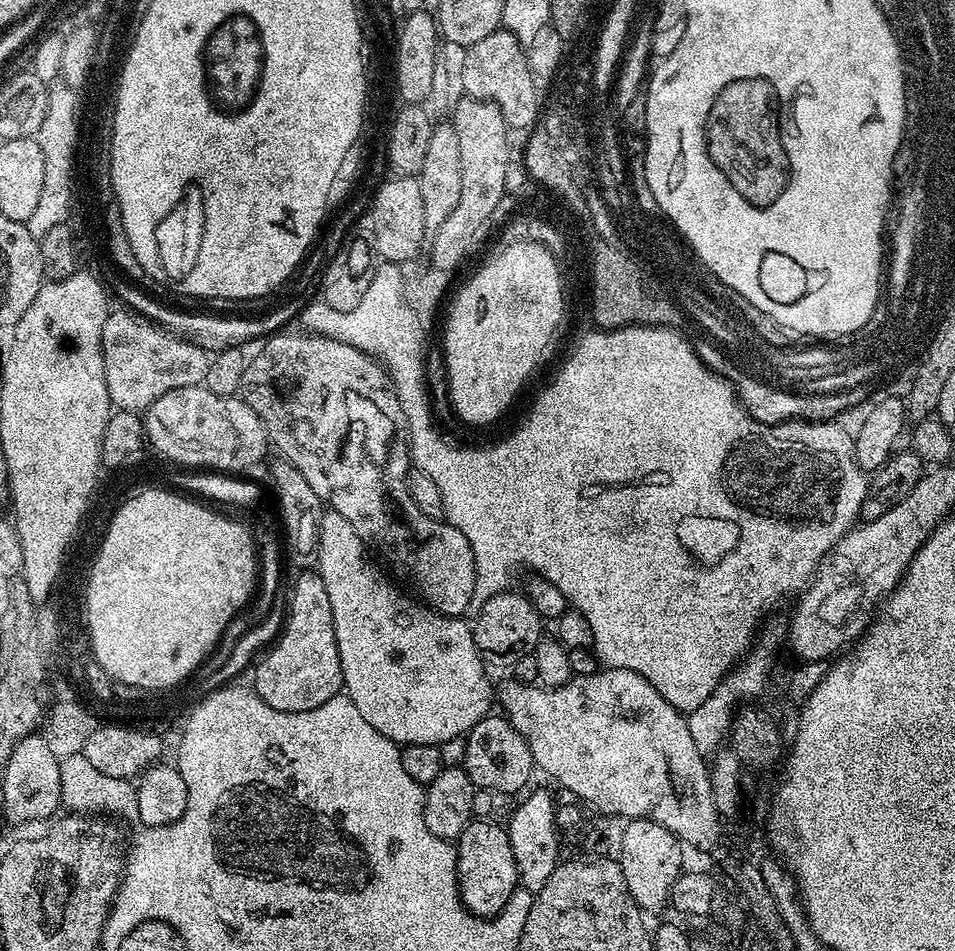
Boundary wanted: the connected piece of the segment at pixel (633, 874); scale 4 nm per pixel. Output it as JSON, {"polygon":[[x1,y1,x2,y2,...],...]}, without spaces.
{"polygon":[[629,819,624,825,626,826,620,836,618,853,622,878,626,878,626,886,640,911,648,914,651,913,652,900,660,900,663,896,665,899,668,871,683,862,686,848,679,837,656,821]]}

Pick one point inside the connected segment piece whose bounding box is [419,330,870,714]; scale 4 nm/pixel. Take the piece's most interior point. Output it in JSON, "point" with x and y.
{"point":[673,521]}

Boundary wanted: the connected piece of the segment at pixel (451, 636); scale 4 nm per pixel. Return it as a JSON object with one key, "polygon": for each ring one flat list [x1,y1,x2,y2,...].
{"polygon":[[331,510,321,511,320,534,315,544,314,556,316,552,316,560,320,563,318,571,322,582,326,586,326,594,330,594,330,610,334,614,334,634,338,642,338,654,340,655,342,674,344,675,343,691,354,702,354,706,358,706,358,714,362,714,362,718,366,722,370,722,370,726,374,726,374,730,378,730,378,734,390,738,395,744,401,746,405,744,434,744,439,746,448,739,463,737,482,717,489,715,493,711,494,686,492,690,492,684,488,681,489,669,474,646,471,627,467,623,463,624,465,622,463,619,455,616,444,616,441,612,433,612,431,608,425,606,419,599,413,598,411,595,408,595,409,597,403,596,372,565,372,560,368,557,369,549,366,547,364,540,358,534,358,530,354,530,354,526,350,526,350,522,346,522,346,518,342,518,342,514]]}

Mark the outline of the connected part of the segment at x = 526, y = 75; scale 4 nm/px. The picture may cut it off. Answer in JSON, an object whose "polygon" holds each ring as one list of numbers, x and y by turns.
{"polygon":[[498,30,487,38,482,38,482,42,474,42,474,46,467,48,463,56,464,65,460,68,460,84,464,87,463,95,474,100,485,100,498,106,498,110,502,110,504,121,509,129,531,129,542,115,542,92,540,96,539,90,536,89,538,84,528,66,528,53,525,45,521,44,518,38,514,38,514,34]]}

